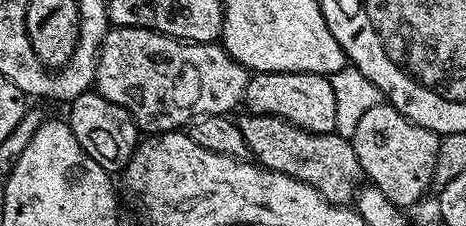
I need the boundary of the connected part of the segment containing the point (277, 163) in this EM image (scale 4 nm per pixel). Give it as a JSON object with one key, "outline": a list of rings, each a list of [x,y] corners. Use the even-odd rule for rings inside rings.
{"outline":[[[271,113],[246,116],[238,118],[237,124],[247,144],[248,154],[262,168],[301,179],[301,183],[309,183],[309,187],[316,189],[334,205],[350,206],[354,202],[361,188],[361,170],[354,144],[348,138],[337,132],[310,133]]]}

